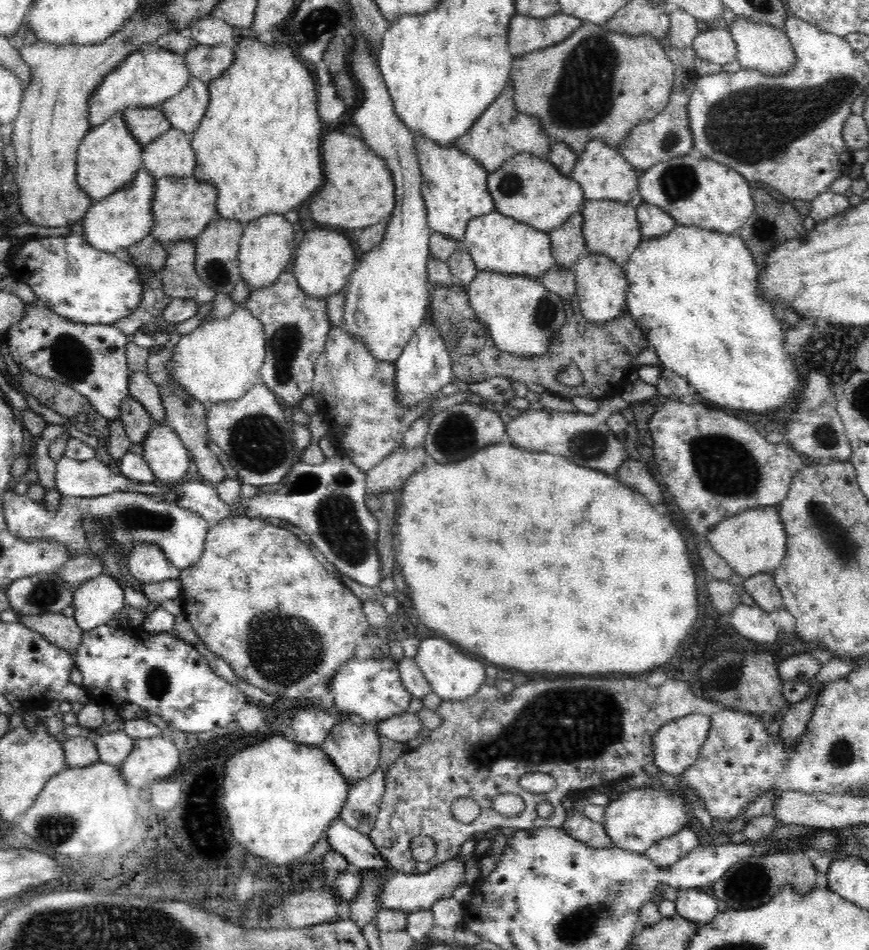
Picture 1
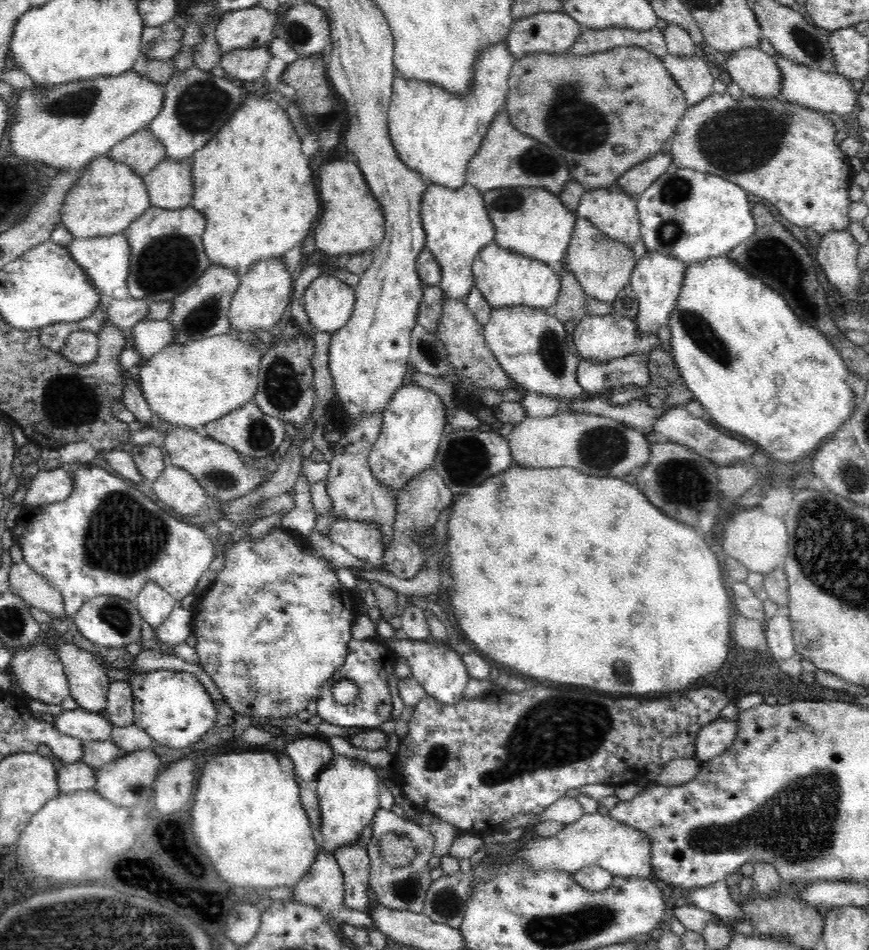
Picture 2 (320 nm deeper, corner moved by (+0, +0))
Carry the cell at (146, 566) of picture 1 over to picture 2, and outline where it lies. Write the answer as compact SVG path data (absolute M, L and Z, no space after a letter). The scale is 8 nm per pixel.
M149 582L138 594L134 604L140 612L141 618L148 623L154 631L166 623L174 609L180 603L164 591L156 582Z

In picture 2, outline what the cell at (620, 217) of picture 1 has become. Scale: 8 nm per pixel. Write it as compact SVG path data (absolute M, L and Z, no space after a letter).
M580 217L576 219L570 245L562 261L582 285L587 297L607 303L613 303L618 292L631 284L631 274L637 264L632 247L608 239L589 220Z

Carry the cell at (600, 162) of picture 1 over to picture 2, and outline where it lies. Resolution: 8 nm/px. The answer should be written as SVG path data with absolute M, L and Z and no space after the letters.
M612 188L589 189L581 196L576 215L589 220L608 239L634 247L641 238L636 199Z

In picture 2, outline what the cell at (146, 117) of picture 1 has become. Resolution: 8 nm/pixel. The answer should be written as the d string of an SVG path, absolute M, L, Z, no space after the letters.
M148 128L123 139L122 143L114 146L107 155L114 162L121 162L129 166L142 179L154 171L165 156L166 148Z

